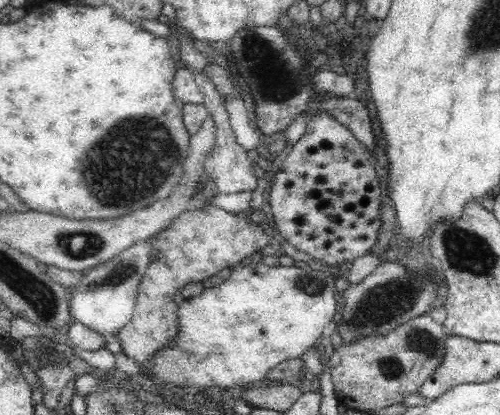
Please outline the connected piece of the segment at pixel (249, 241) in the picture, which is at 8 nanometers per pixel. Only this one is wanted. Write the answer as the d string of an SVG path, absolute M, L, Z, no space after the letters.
M202 205L182 212L168 231L152 239L158 254L142 276L131 320L118 329L116 336L121 349L144 369L150 355L177 333L176 303L170 301L172 295L186 283L203 281L225 267L242 264L268 243L272 243L271 239L259 225L222 208Z

